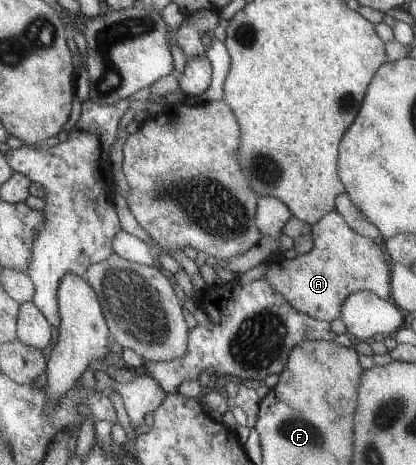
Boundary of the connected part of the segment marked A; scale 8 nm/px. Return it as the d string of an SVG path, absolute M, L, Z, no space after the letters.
M332 210L322 221L313 225L312 235L314 248L308 254L299 254L290 260L279 250L263 261L266 264L263 278L266 278L296 310L331 323L342 316L344 301L352 293L368 291L379 295L380 298L390 299L390 272L386 254L380 246L376 246L375 240L356 234L337 210Z

